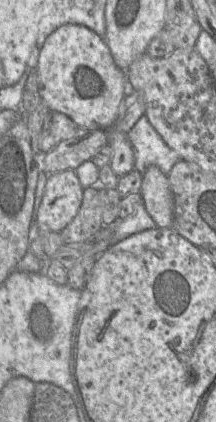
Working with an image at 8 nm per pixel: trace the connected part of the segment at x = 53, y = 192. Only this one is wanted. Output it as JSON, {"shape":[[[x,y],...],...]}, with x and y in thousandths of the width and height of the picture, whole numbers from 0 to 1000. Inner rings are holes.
{"shape":[[[338,403],[250,408],[218,422],[171,509],[181,552],[139,573],[139,595],[213,630],[231,611],[204,595],[204,559],[218,550],[282,552],[343,521],[389,448]]]}

